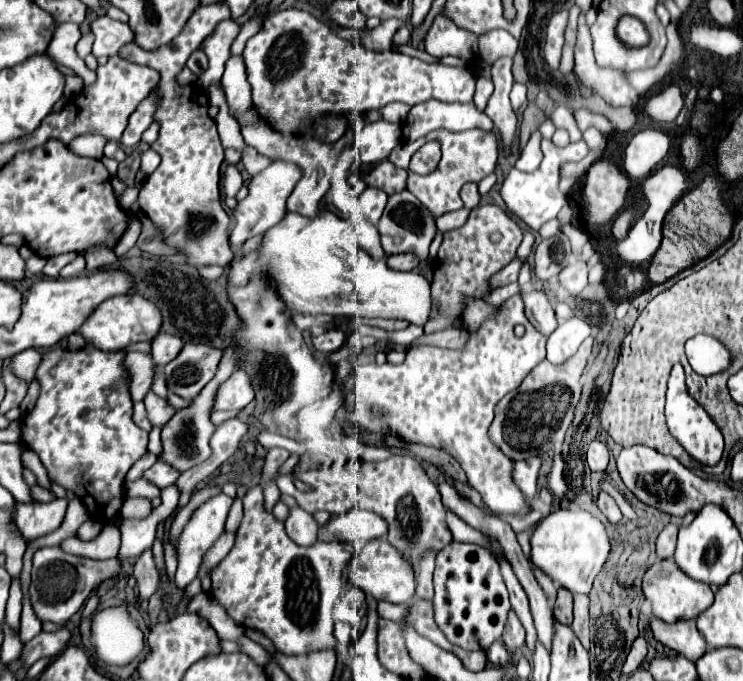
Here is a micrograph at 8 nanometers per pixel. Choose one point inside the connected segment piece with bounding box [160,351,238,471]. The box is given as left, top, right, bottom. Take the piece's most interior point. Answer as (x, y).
(185, 437)

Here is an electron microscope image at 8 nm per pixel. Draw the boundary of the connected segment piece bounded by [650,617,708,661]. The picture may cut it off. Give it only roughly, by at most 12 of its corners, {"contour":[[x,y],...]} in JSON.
{"contour":[[650,617],[656,641],[700,659],[708,649],[694,621],[664,623]]}

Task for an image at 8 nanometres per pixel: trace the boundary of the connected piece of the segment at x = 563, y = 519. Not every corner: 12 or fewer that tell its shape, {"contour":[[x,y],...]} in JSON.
{"contour":[[554,511],[530,535],[530,561],[554,583],[592,589],[610,553],[586,511]]}

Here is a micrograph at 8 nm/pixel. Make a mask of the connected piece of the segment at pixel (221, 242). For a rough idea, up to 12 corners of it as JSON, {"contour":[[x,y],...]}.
{"contour":[[198,7],[180,35],[120,57],[160,73],[162,157],[138,205],[194,267],[226,267],[230,217],[208,97],[180,87],[229,18]]}

